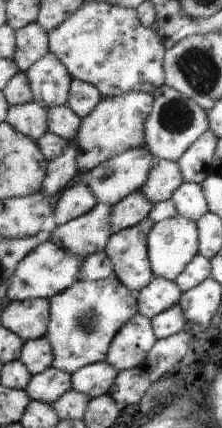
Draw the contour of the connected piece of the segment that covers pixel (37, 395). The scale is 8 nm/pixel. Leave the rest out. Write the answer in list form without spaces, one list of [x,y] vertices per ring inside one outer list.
[[[52,367],[49,371],[37,374],[27,392],[32,400],[42,401],[55,406],[57,400],[60,400],[73,390],[73,375],[59,368]]]

